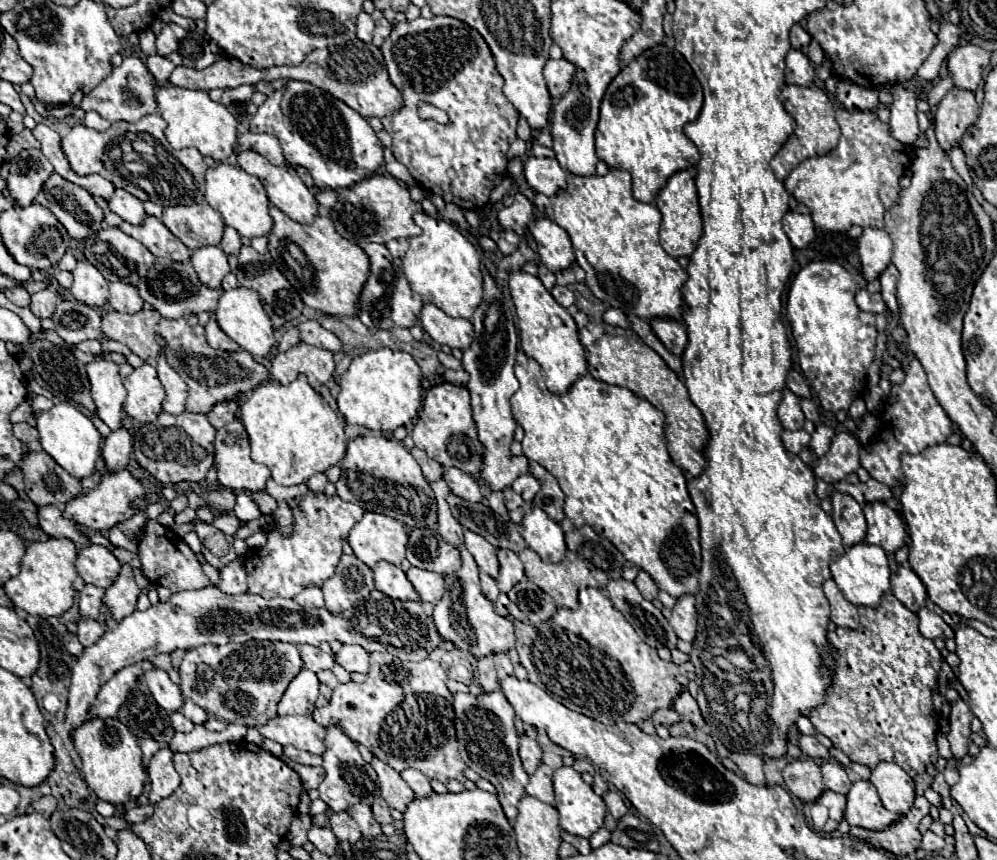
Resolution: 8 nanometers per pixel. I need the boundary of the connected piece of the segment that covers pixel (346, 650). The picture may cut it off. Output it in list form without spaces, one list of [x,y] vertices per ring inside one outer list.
[[[342,645],[342,649],[336,653],[336,663],[350,673],[368,673],[368,659],[368,653],[360,645]]]

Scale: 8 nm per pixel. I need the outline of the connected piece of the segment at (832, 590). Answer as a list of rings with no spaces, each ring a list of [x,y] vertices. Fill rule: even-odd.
[[[828,579],[828,581],[824,581],[822,589],[824,589],[826,599],[830,601],[830,609],[832,609],[830,619],[832,619],[838,627],[858,629],[858,627],[860,627],[860,623],[858,623],[858,609],[844,599],[844,595],[842,595],[840,589],[836,587],[836,583],[834,583],[832,579]]]

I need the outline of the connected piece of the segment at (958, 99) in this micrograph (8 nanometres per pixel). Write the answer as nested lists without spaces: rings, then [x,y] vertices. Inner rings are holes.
[[[950,89],[940,101],[934,121],[934,131],[940,147],[948,153],[952,147],[960,147],[964,131],[978,119],[978,103],[974,93],[962,89]]]

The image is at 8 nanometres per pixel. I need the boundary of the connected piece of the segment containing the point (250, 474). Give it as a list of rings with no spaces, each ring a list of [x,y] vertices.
[[[232,421],[216,431],[218,483],[232,491],[262,491],[270,477],[268,467],[250,459],[250,441],[244,425]]]

